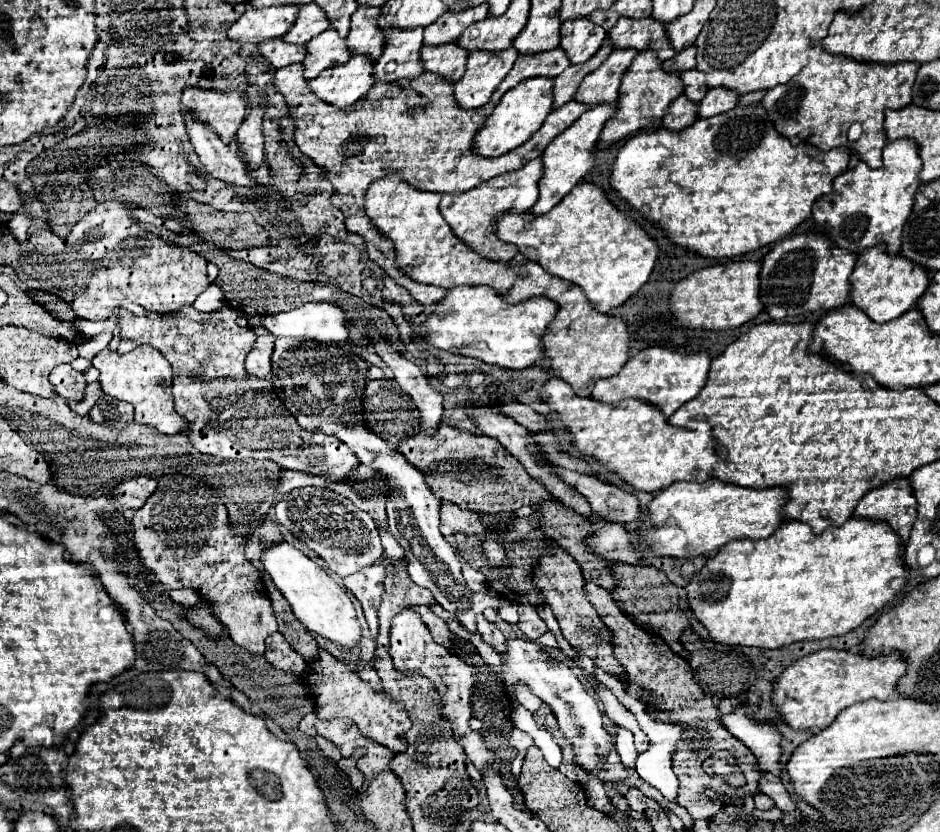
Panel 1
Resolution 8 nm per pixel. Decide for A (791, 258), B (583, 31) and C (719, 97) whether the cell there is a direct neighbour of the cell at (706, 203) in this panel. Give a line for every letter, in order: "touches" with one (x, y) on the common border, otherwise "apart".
A: touches (783, 237)
B: apart
C: touches (719, 114)

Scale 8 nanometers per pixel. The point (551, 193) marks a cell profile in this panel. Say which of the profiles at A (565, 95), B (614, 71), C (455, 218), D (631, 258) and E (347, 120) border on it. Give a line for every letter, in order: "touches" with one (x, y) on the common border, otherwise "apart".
A: apart
B: touches (602, 102)
C: touches (538, 183)
D: touches (557, 203)
E: touches (563, 131)

